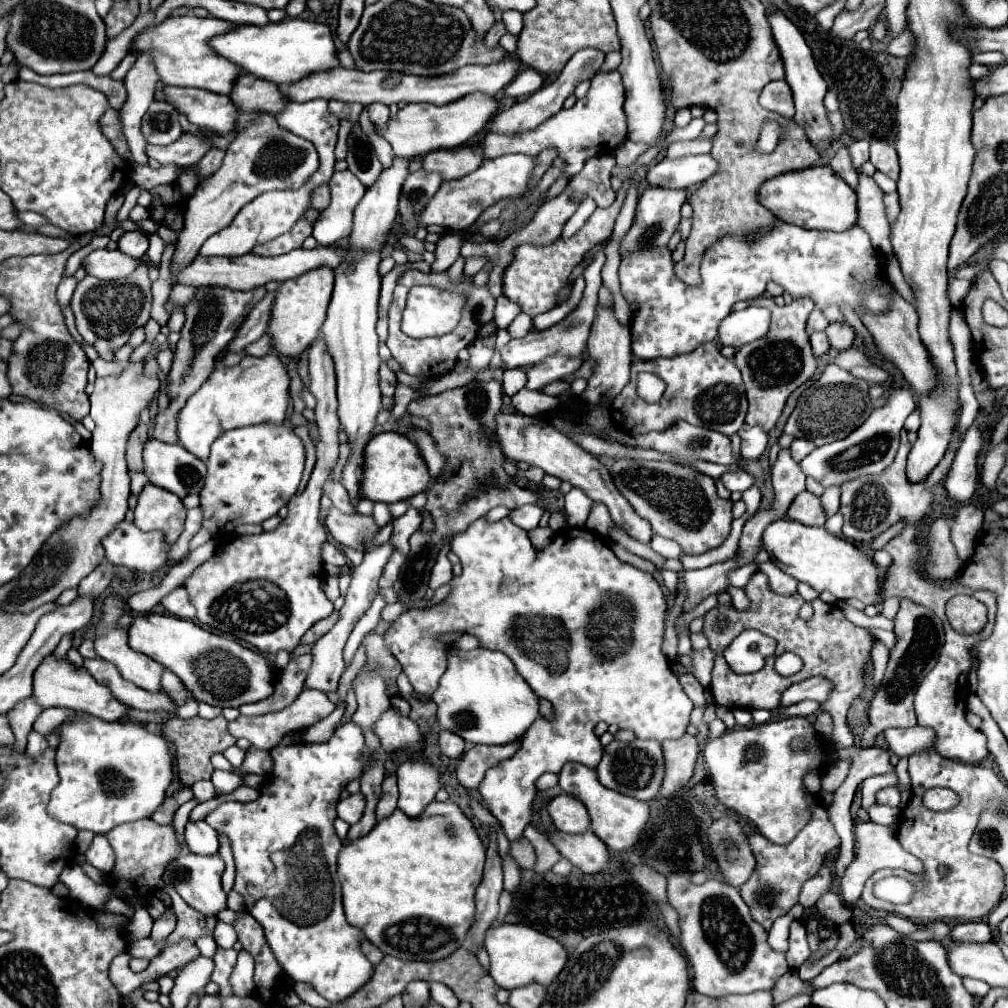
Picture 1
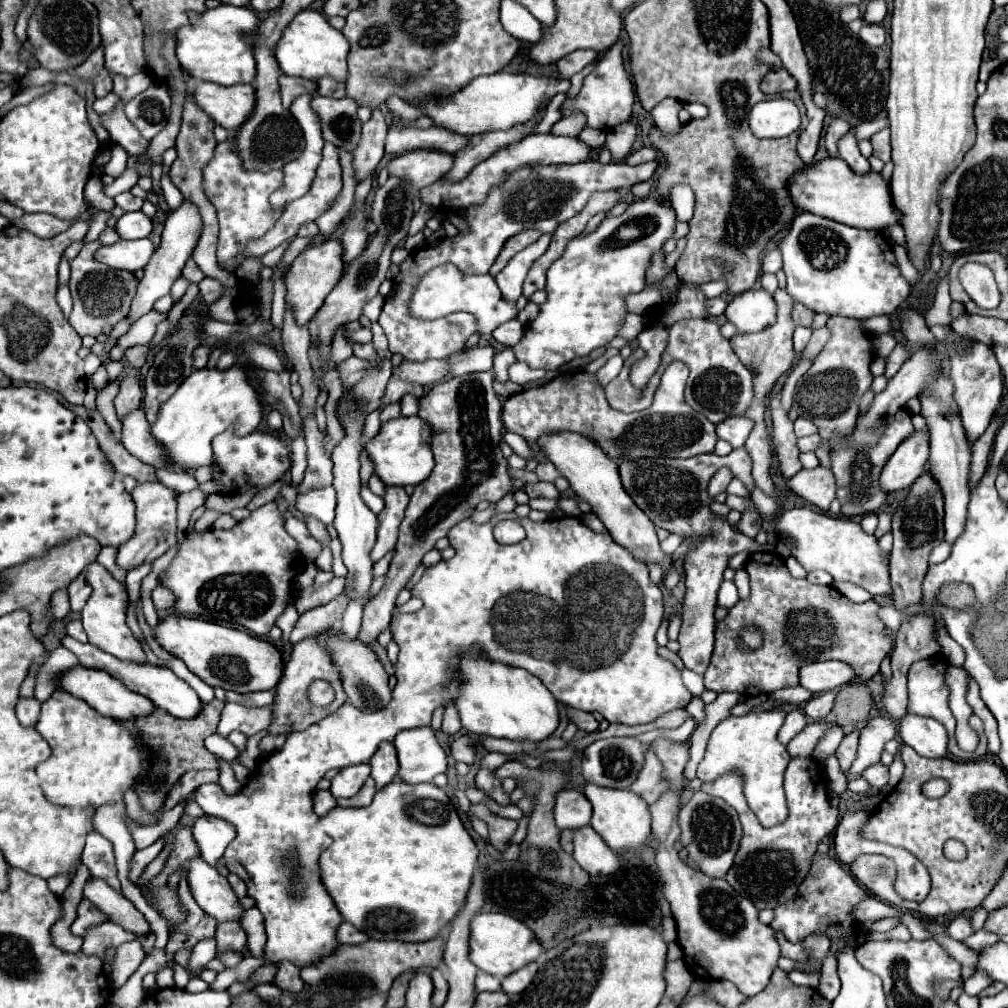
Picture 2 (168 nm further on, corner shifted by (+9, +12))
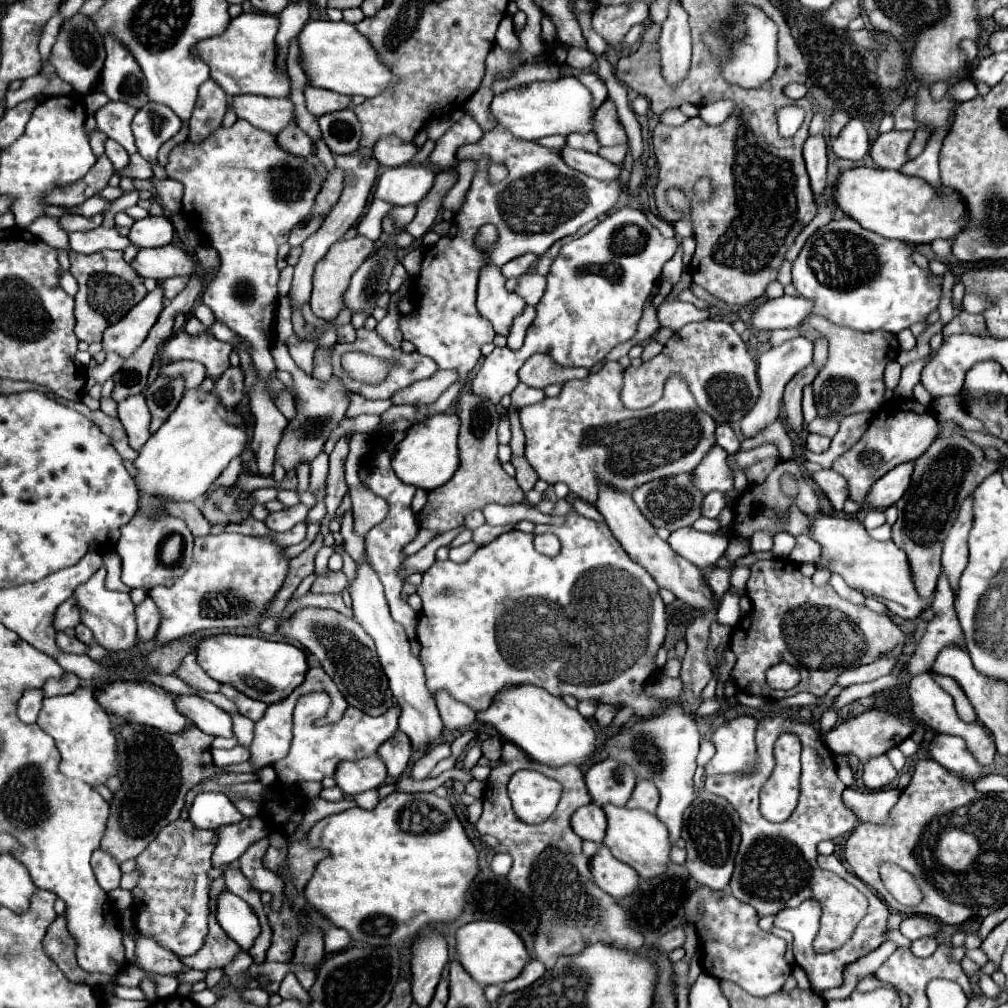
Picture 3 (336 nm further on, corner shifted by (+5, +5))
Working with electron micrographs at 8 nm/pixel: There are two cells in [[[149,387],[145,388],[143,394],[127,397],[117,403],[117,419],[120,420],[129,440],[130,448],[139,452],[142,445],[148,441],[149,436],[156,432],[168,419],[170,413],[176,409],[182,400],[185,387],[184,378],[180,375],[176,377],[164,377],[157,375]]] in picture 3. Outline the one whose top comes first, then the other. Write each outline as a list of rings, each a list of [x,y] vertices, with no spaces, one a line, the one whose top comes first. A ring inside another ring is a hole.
[[[157,375],[149,387],[143,391],[143,396],[151,413],[149,431],[156,432],[168,419],[170,413],[176,409],[182,400],[185,387],[184,378],[180,375],[176,377],[164,377]]]
[[[143,394],[127,397],[121,403],[117,403],[117,419],[126,431],[130,448],[139,452],[151,436],[151,413]]]

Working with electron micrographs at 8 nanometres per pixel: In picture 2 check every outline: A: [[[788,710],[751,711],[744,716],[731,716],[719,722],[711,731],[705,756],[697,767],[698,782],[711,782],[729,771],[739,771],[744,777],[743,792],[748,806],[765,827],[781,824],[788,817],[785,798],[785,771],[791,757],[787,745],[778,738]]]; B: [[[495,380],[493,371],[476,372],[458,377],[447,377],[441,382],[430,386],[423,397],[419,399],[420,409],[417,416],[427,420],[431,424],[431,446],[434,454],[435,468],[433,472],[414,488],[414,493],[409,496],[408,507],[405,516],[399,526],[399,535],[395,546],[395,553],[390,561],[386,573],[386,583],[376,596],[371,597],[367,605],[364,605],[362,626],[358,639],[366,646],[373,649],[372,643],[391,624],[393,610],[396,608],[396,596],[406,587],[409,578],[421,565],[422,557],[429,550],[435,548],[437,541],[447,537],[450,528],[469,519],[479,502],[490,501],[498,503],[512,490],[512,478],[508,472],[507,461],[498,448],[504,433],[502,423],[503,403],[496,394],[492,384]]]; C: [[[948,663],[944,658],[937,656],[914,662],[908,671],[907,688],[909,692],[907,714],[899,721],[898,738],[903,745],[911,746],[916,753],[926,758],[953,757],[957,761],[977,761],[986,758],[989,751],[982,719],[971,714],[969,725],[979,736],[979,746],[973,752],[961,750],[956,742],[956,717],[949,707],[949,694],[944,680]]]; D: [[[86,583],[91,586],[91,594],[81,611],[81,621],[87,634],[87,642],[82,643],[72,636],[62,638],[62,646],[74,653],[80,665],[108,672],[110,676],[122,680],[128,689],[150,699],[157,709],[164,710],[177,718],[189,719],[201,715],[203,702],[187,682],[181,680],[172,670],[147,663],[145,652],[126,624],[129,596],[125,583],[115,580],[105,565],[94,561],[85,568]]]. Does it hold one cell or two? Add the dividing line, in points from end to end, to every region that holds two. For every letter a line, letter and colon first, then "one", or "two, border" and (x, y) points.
A: one
B: one
C: two, border (907, 713), (936, 719), (947, 731), (948, 753), (950, 755)
D: two, border (87, 641), (120, 659), (146, 663)

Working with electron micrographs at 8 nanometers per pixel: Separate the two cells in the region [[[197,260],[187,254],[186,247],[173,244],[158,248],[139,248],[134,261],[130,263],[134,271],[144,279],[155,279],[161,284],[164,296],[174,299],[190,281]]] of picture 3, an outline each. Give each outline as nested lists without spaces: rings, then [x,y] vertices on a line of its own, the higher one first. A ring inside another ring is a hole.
[[[173,244],[158,248],[139,248],[134,261],[130,263],[134,271],[144,279],[155,279],[157,282],[175,276],[191,276],[197,260],[187,254],[186,247]]]
[[[175,276],[158,283],[161,284],[162,289],[164,290],[164,296],[167,299],[172,300],[174,297],[178,296],[181,291],[184,291],[184,288],[187,287],[189,281],[190,276]]]

